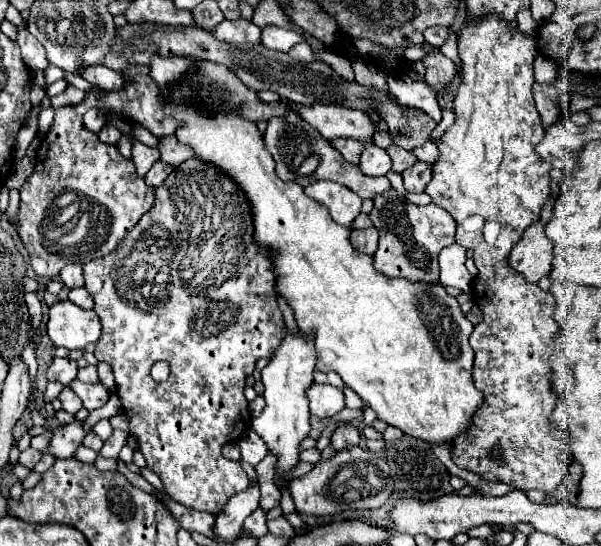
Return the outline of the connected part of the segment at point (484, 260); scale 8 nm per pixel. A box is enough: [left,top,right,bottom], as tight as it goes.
[427,16,573,494]

